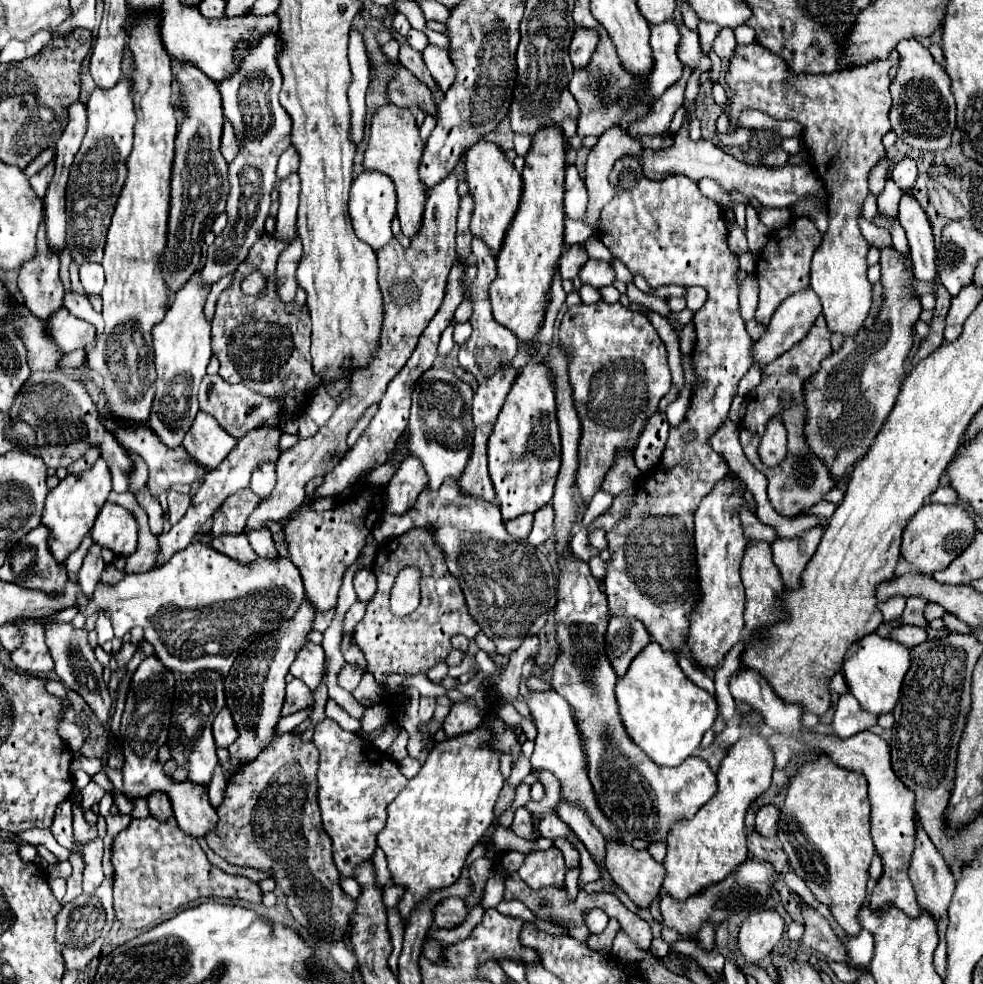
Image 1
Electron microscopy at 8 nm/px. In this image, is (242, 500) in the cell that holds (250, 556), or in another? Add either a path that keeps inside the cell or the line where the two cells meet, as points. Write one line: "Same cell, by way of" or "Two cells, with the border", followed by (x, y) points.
Two cells, with the border (208, 538), (217, 539), (217, 537), (220, 536), (235, 536), (236, 534), (243, 533)

